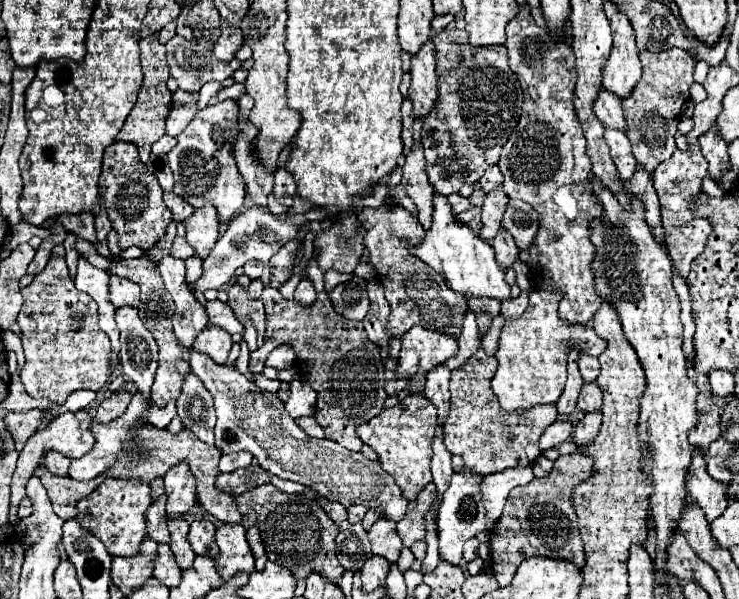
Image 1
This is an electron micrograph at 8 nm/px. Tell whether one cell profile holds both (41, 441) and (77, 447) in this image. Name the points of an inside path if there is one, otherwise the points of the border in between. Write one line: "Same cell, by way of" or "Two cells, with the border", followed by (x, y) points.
Same cell, by way of (60, 435)

